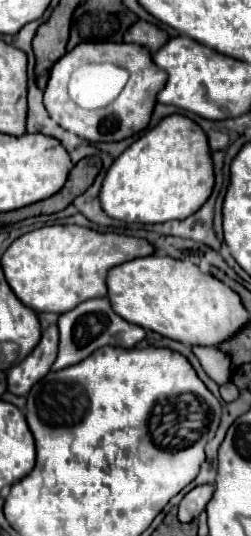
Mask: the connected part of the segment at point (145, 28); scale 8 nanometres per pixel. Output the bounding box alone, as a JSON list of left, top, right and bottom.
[123,21,169,53]

